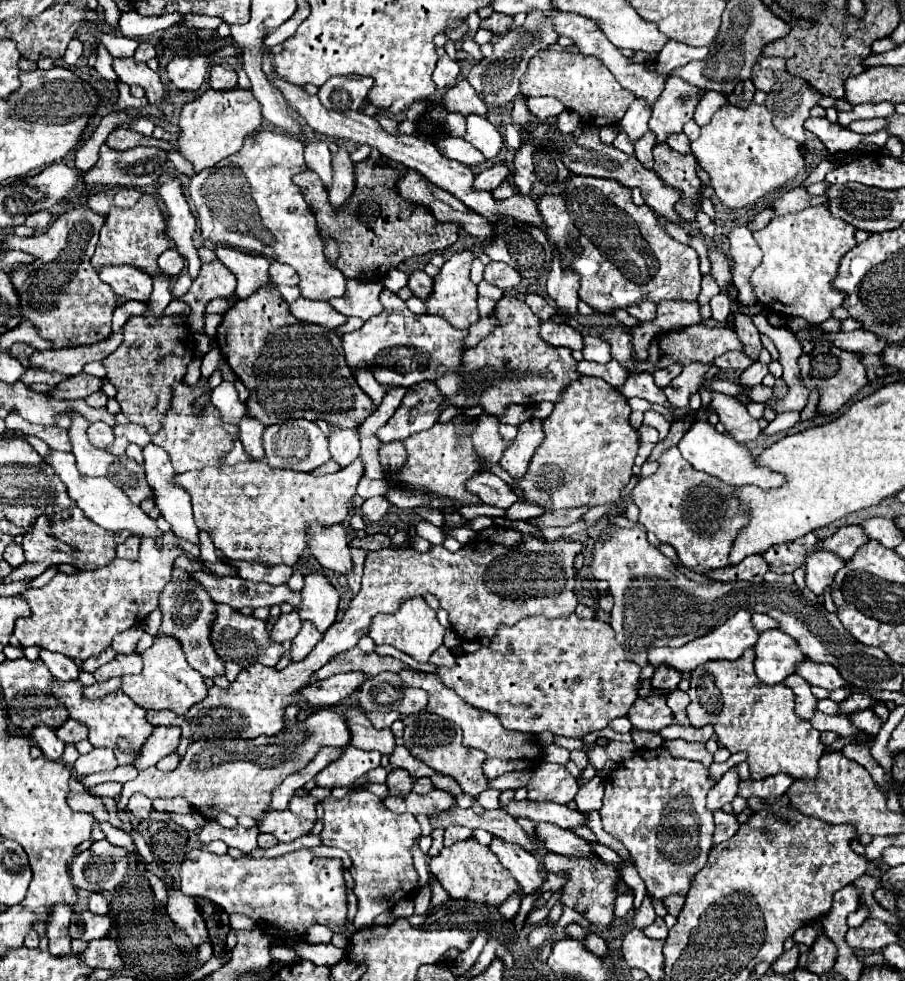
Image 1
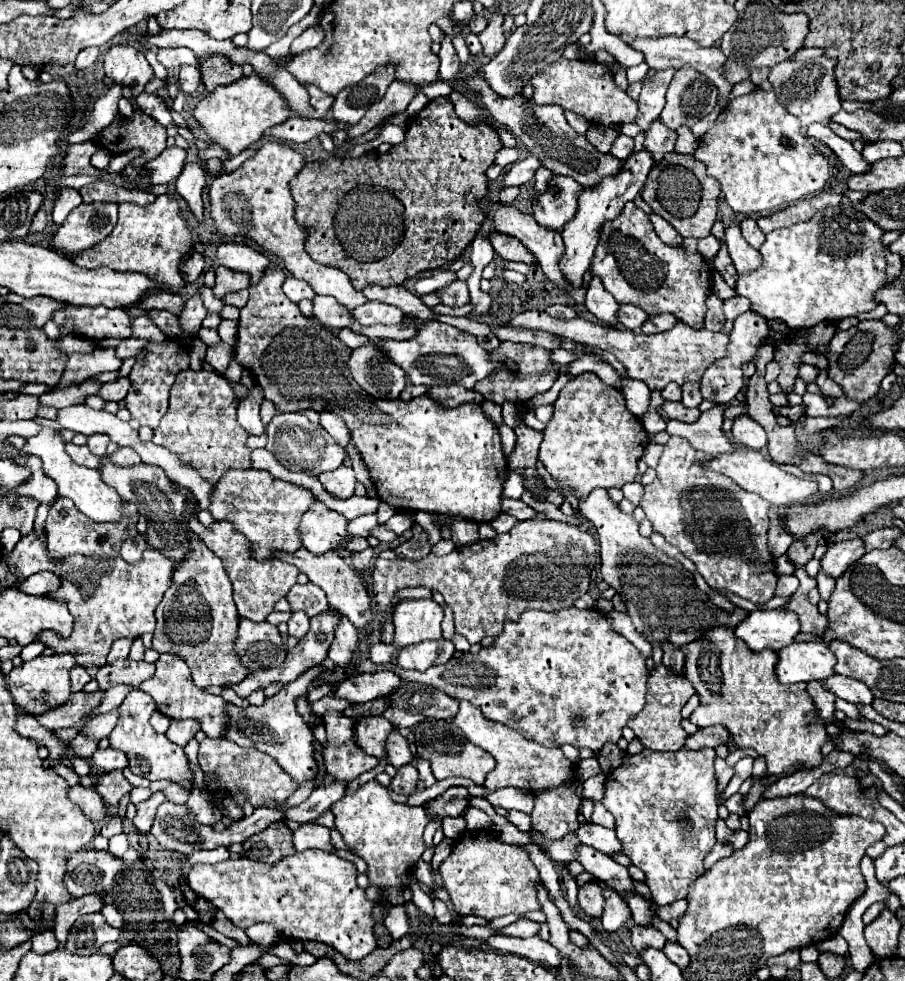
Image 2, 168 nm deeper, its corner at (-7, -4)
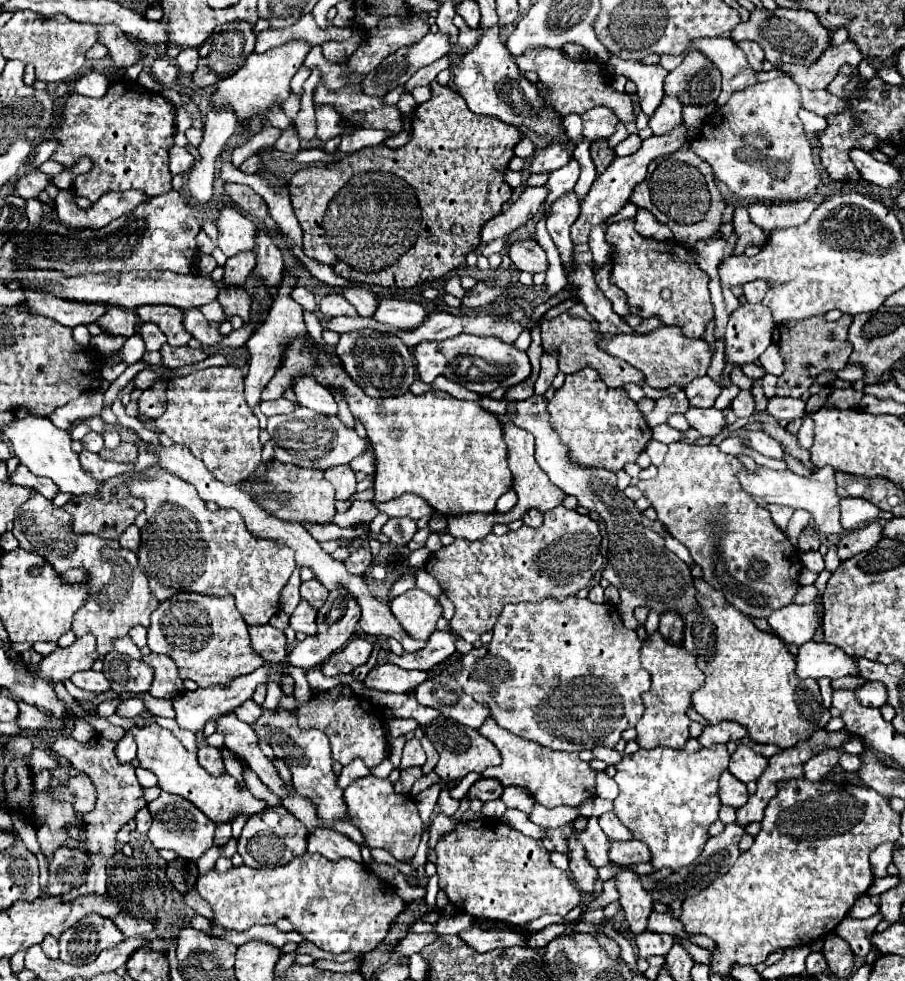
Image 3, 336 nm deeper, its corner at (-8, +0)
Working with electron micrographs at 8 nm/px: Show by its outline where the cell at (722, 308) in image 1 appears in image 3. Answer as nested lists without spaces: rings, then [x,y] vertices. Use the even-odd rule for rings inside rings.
[[[755,280],[755,282],[747,282],[745,284],[745,298],[747,302],[761,302],[765,292],[769,290],[771,286],[767,286],[765,280]]]

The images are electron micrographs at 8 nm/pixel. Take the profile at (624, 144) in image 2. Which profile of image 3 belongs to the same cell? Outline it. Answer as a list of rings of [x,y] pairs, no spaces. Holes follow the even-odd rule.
[[[631,134],[627,140],[623,140],[617,148],[615,148],[615,154],[617,156],[629,156],[633,152],[637,152],[641,146],[641,138],[637,134]]]

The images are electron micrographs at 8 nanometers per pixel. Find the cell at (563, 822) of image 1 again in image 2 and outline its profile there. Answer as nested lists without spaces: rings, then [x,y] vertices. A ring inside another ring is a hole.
[[[584,822],[578,826],[578,830],[574,832],[582,844],[588,844],[604,854],[612,854],[612,852],[620,852],[622,846],[620,846],[620,840],[616,838],[614,830],[612,828],[604,828],[604,826],[598,826],[598,824],[590,824],[590,822]]]

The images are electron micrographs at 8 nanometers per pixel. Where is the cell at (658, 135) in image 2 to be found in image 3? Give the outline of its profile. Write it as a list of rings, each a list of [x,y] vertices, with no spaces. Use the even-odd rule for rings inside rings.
[[[665,96],[663,102],[659,104],[659,108],[655,110],[655,114],[651,116],[649,128],[651,128],[657,136],[669,132],[673,126],[677,126],[677,124],[683,122],[681,110],[683,110],[681,100],[673,98],[673,96]]]

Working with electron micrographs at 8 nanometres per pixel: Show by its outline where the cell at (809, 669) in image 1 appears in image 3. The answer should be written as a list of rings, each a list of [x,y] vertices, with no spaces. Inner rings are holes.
[[[867,682],[865,686],[855,690],[855,696],[863,706],[881,708],[883,704],[887,704],[887,688],[881,682]]]

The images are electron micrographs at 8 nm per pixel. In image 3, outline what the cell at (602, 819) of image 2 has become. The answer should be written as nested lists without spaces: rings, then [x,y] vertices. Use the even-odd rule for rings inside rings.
[[[613,812],[603,814],[603,816],[599,818],[599,824],[601,824],[603,832],[607,834],[607,838],[611,838],[611,840],[617,840],[617,842],[627,842],[627,840],[633,840],[633,836],[631,836],[629,828],[625,828],[625,826],[617,820],[617,816],[615,816]]]

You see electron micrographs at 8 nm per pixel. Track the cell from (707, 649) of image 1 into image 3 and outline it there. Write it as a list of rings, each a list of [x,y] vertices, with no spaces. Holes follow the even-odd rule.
[[[817,596],[811,604],[789,604],[781,610],[775,610],[769,616],[769,624],[783,642],[801,646],[813,638],[821,624],[819,602],[821,598]]]

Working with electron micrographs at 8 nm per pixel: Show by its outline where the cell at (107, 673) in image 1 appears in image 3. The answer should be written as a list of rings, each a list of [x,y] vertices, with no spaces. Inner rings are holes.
[[[109,652],[103,658],[103,674],[111,682],[113,692],[149,692],[153,682],[153,668],[147,666],[143,660],[133,660],[127,654]]]

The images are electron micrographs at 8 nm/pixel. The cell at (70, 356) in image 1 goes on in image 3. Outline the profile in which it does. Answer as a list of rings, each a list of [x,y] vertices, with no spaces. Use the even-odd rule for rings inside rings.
[[[141,324],[141,330],[139,330],[141,338],[145,340],[145,346],[147,350],[161,350],[163,344],[167,344],[167,336],[159,330],[157,324]]]

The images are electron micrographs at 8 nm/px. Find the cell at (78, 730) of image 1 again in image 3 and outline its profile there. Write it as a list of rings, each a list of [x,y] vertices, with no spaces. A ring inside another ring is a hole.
[[[135,696],[135,698],[129,698],[129,700],[125,700],[121,706],[119,706],[119,710],[117,710],[117,716],[121,716],[121,718],[133,718],[133,716],[139,716],[141,712],[145,712],[147,710],[147,706],[145,706],[145,702],[143,702],[143,698],[141,696]]]

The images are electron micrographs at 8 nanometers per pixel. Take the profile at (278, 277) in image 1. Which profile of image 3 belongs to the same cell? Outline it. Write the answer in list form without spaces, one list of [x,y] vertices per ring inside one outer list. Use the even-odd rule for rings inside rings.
[[[297,286],[293,290],[293,300],[299,302],[303,306],[303,310],[309,310],[309,312],[315,312],[317,310],[317,296],[313,290],[309,288],[303,288],[303,286]]]

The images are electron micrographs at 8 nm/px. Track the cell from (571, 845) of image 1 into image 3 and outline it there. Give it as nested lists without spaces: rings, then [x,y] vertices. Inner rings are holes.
[[[625,870],[625,872],[619,872],[619,876],[615,876],[617,880],[617,888],[619,888],[619,894],[621,894],[621,908],[625,912],[625,918],[631,926],[631,930],[635,934],[641,934],[641,932],[647,932],[647,920],[653,912],[653,898],[649,892],[643,890],[641,882],[639,882],[639,876],[631,870]]]

